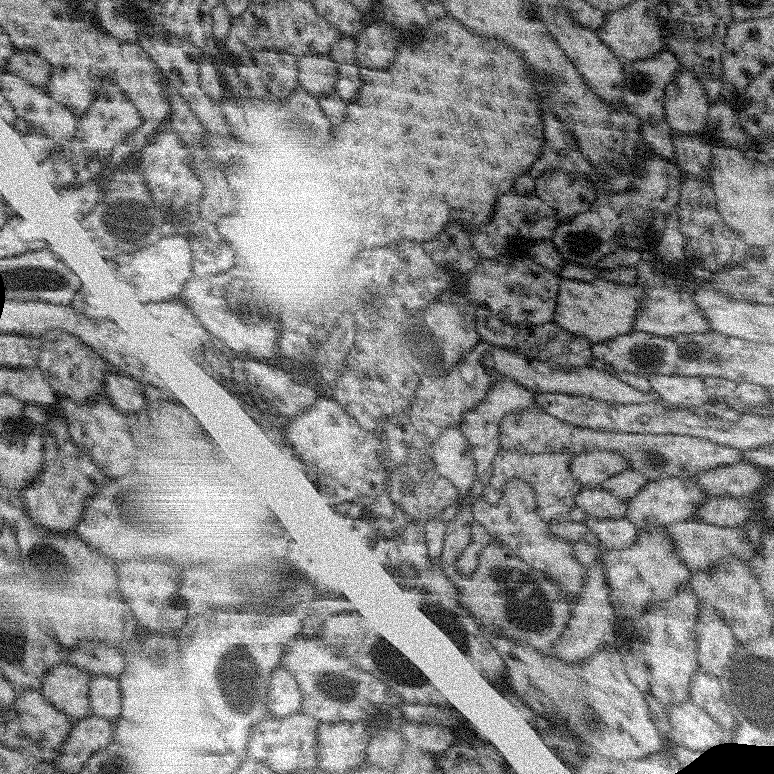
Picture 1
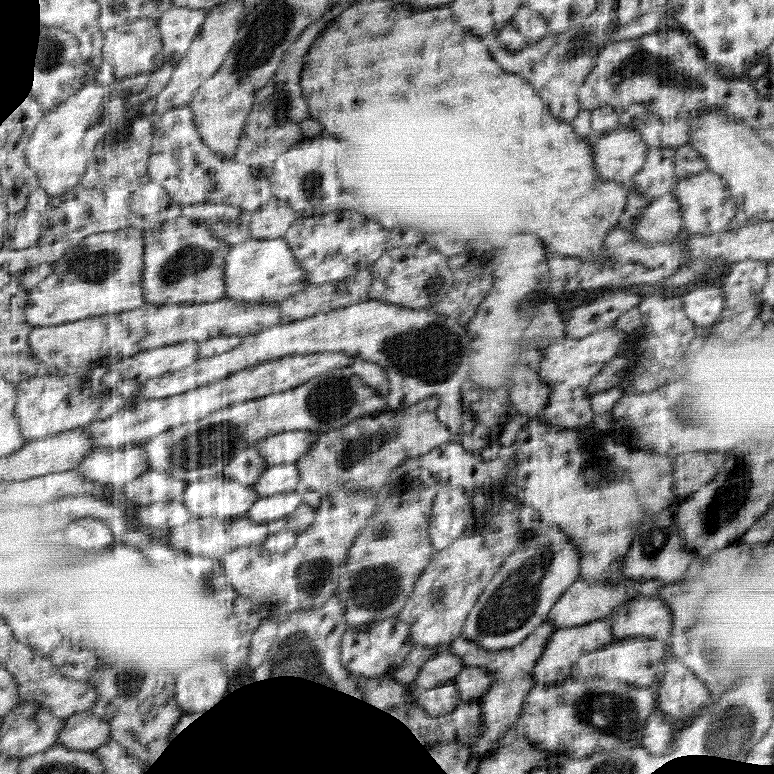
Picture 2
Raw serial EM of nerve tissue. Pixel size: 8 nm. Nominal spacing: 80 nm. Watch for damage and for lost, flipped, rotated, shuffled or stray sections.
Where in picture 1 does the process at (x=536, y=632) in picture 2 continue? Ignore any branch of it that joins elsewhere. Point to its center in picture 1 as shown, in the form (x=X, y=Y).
(x=343, y=745)

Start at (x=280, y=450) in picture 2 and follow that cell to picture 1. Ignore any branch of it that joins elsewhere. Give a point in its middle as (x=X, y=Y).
(x=590, y=468)

